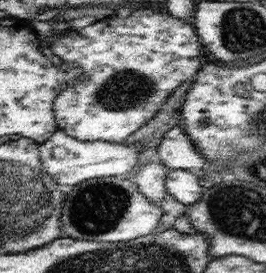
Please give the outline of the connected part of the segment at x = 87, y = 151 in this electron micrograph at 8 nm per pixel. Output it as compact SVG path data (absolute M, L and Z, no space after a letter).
M57 129L47 141L39 144L38 150L41 167L53 178L53 181L74 186L91 178L107 177L108 175L127 176L136 167L136 163L140 163L140 153L144 150L144 143L135 142L123 145L97 139L81 141Z

